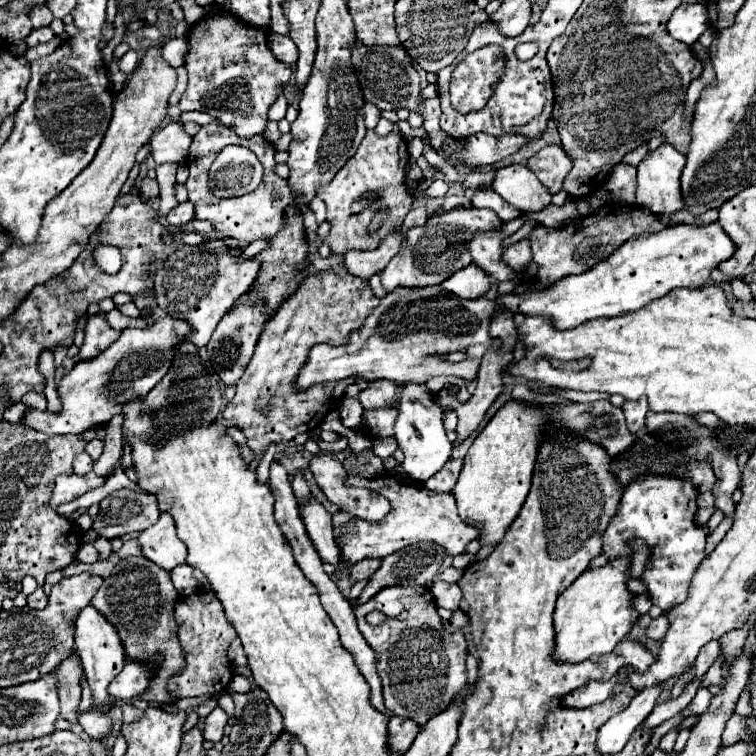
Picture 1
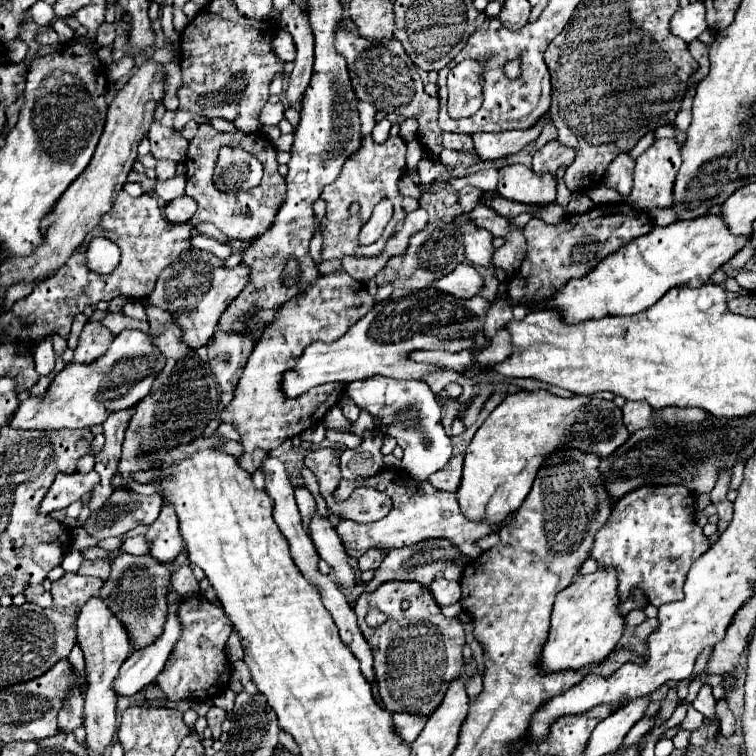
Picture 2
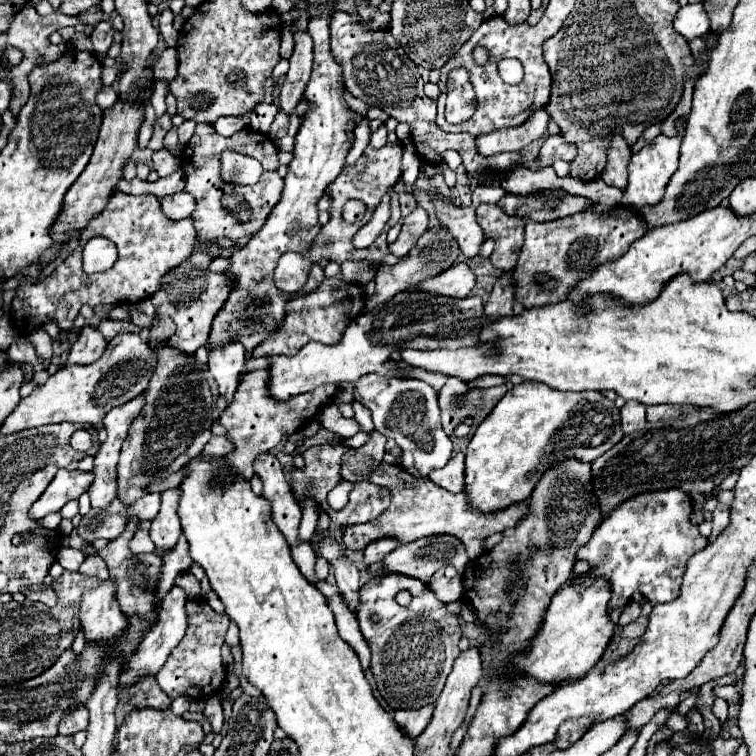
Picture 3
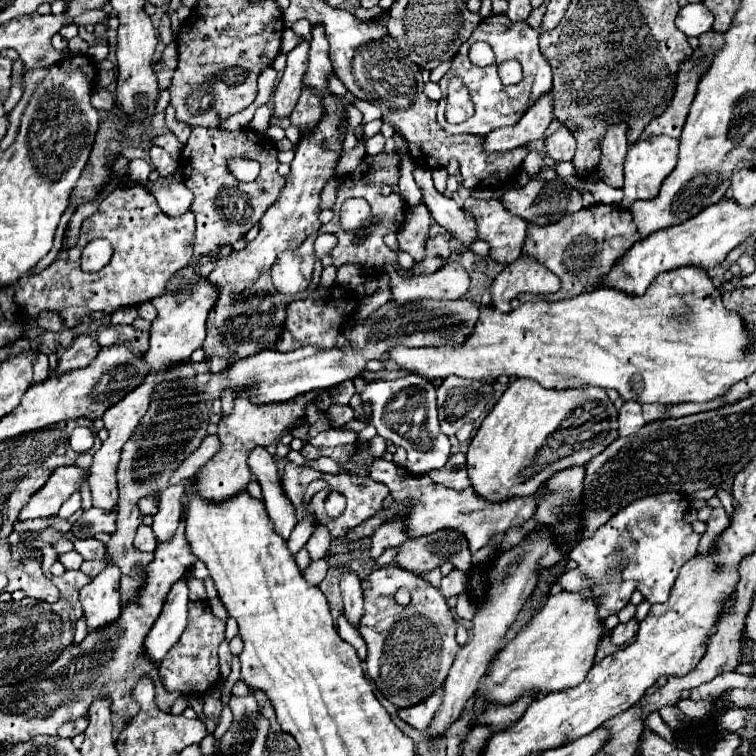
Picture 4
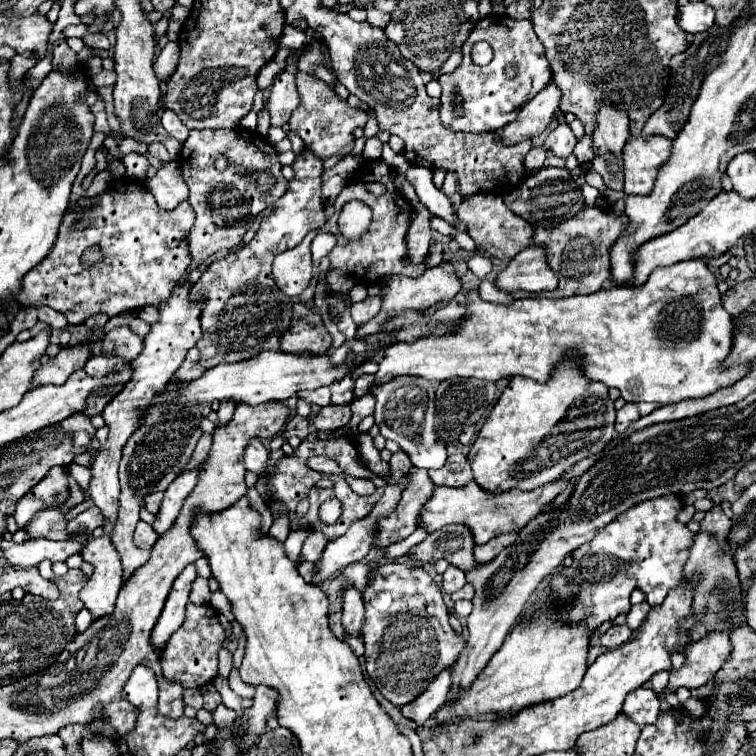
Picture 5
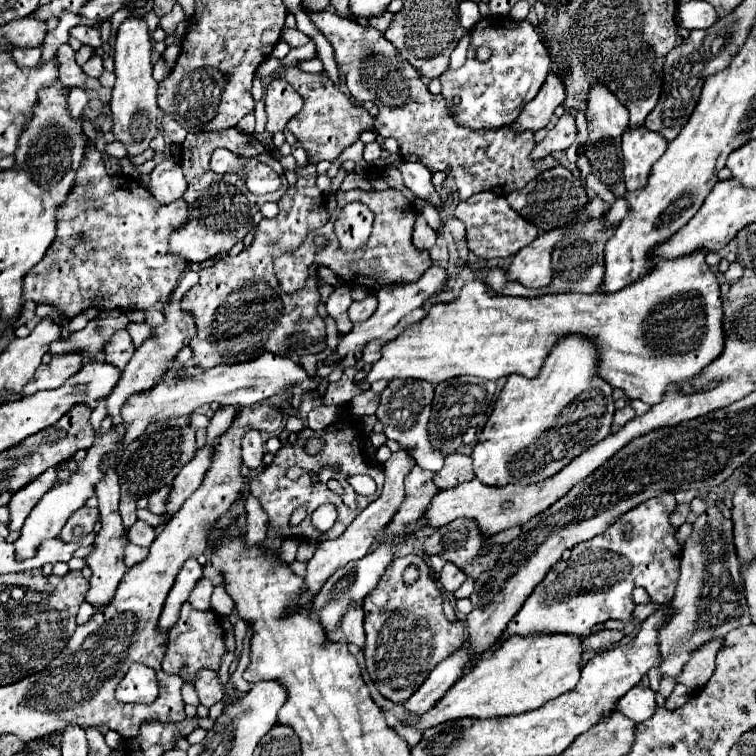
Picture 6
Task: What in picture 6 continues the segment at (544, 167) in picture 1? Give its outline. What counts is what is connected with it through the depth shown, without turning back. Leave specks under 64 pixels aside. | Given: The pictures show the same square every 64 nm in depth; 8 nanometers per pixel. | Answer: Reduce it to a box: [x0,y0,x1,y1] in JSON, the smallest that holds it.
[538,114,576,154]

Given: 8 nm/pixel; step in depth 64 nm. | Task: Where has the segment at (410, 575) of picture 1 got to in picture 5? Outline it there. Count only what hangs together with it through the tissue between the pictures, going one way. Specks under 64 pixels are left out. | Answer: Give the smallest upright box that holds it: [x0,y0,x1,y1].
[410,524,476,572]

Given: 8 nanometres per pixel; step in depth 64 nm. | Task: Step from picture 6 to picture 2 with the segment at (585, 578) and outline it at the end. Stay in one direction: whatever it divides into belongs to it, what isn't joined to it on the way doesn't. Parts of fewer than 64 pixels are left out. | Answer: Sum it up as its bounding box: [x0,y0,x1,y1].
[592,486,708,608]

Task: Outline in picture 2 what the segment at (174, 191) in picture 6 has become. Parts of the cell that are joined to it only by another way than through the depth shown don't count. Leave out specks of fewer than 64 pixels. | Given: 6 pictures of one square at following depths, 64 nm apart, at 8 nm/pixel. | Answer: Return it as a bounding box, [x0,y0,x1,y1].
[164,196,196,224]

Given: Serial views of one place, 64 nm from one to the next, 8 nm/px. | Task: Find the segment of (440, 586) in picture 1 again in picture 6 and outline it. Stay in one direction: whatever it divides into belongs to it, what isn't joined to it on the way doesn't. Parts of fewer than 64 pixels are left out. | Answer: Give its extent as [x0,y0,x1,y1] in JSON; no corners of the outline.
[440,562,468,592]

